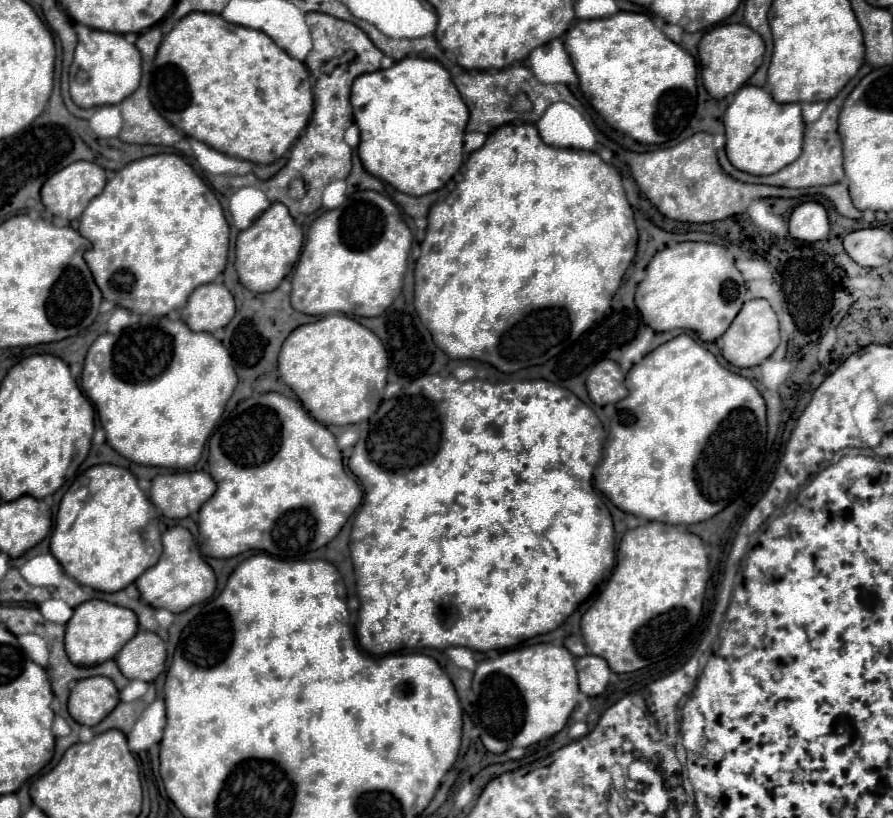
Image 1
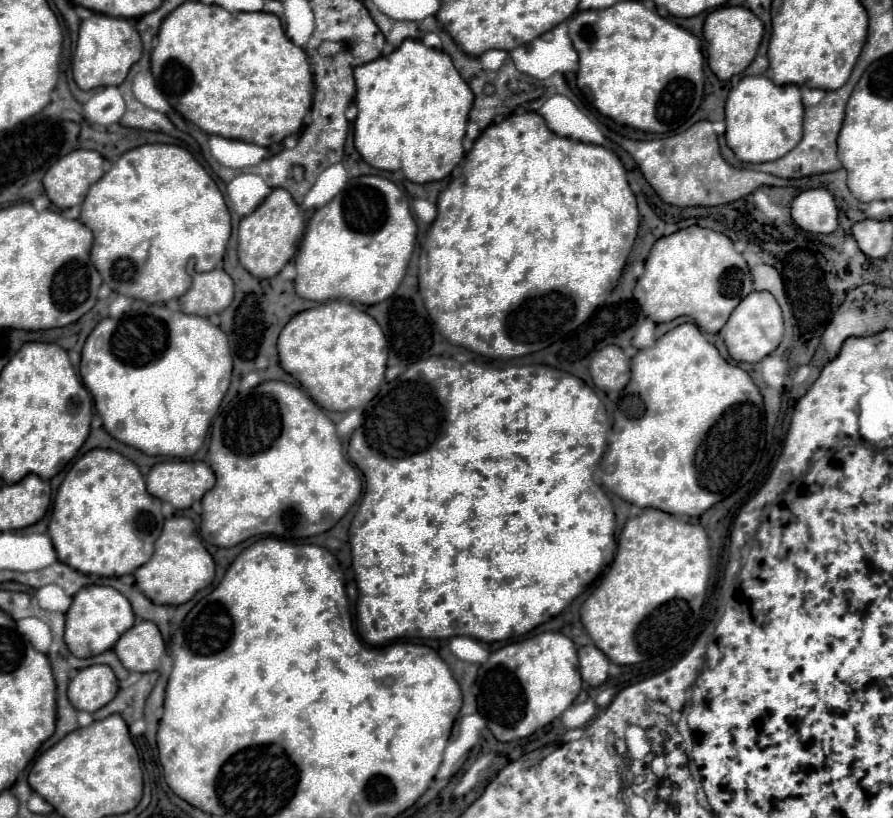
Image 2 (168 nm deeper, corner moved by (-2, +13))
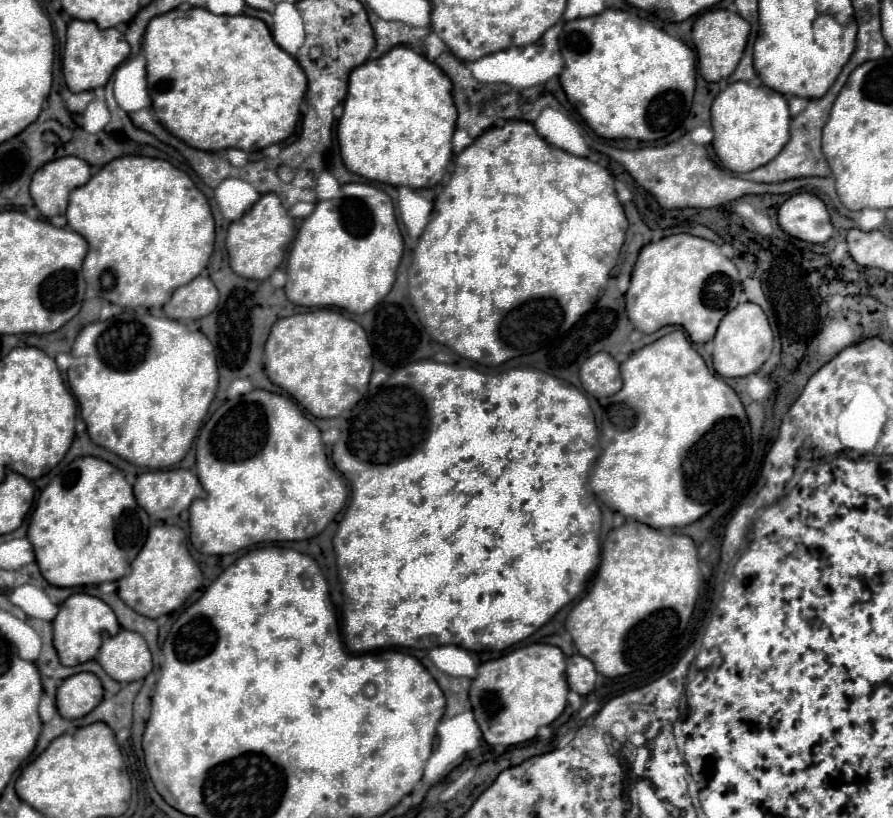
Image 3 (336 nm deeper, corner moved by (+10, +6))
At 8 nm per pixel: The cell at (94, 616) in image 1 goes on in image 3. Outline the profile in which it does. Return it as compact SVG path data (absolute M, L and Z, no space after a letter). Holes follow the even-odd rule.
M73 594L61 604L59 614L53 620L53 646L63 666L77 666L87 660L93 660L103 638L113 636L119 630L121 628L115 612L103 600L89 594Z

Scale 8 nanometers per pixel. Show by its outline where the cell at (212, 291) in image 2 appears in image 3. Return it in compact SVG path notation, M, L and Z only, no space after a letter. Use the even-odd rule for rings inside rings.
M207 274L193 278L193 282L177 288L173 298L163 306L167 318L179 322L191 322L211 314L217 306L219 292Z

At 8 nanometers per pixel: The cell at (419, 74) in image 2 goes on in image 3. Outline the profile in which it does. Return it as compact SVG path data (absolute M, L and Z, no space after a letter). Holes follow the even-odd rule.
M395 46L381 58L357 66L349 76L343 116L337 124L343 164L373 182L433 188L451 162L455 122L451 80L411 46Z

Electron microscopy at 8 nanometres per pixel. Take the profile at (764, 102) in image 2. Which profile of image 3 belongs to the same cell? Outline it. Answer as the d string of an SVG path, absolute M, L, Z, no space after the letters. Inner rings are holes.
M733 82L723 92L719 92L711 104L711 128L715 132L713 150L715 150L717 158L721 160L721 164L731 172L755 170L755 168L771 162L783 150L783 146L789 140L789 120L791 120L791 116L789 116L787 100L783 94L769 90L767 86L753 88L747 82Z

